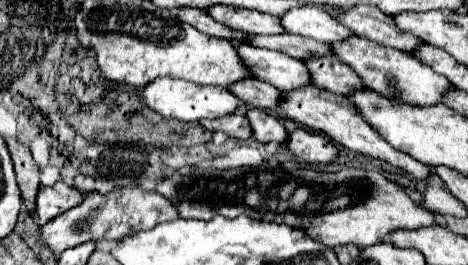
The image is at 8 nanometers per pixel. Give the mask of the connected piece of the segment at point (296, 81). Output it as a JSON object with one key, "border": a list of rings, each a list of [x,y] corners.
{"border":[[[241,44],[237,46],[237,50],[241,52],[245,64],[249,64],[253,72],[257,72],[259,80],[269,82],[283,92],[291,92],[311,84],[311,74],[303,60],[291,58],[283,52],[255,48],[249,44]]]}

